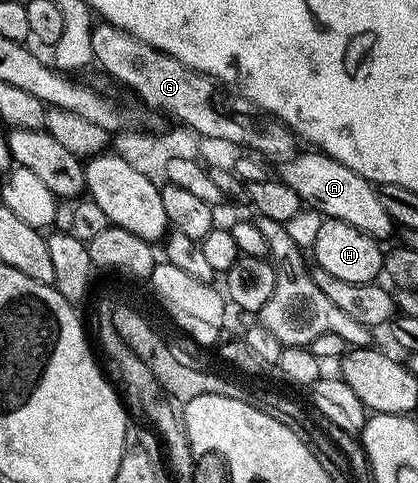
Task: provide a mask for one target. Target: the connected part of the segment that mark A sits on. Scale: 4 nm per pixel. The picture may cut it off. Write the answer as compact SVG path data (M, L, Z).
M306 150L308 152L297 153L291 160L285 160L279 165L279 179L287 183L298 194L298 198L305 205L308 204L316 212L321 212L321 217L330 220L341 220L366 234L375 236L377 240L384 242L394 225L390 214L378 202L378 194L371 180L362 178L350 170L350 166L342 166L334 158L318 150Z

